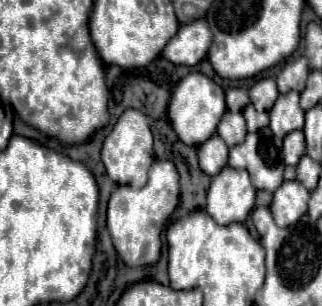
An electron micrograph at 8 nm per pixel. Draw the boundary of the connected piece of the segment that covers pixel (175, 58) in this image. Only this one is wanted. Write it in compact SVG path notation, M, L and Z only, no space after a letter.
M195 20L179 28L177 36L169 40L161 56L173 64L195 66L207 56L211 40L213 40L213 34L209 32L209 26L205 24L205 20Z

